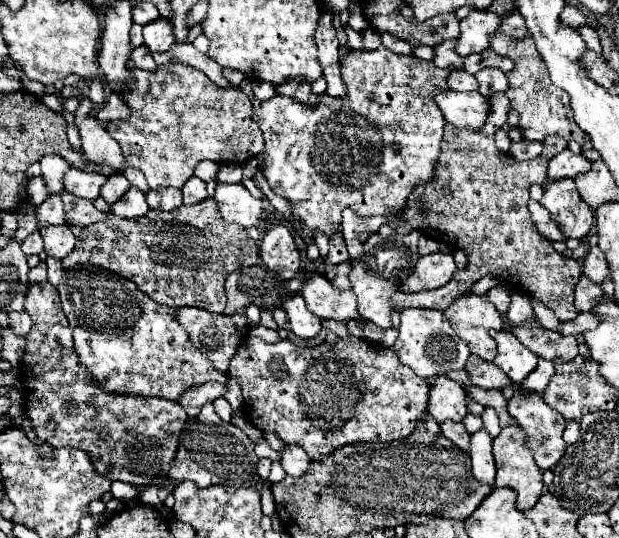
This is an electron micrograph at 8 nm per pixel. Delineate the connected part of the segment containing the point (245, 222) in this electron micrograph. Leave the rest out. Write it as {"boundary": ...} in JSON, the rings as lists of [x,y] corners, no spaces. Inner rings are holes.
{"boundary":[[[217,184],[215,196],[225,222],[235,222],[241,228],[251,228],[259,222],[265,202],[253,198],[243,184]]]}

